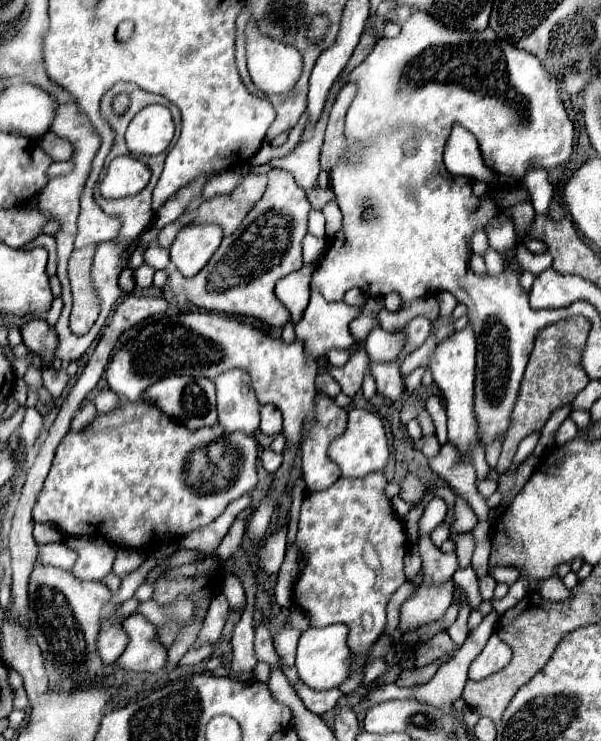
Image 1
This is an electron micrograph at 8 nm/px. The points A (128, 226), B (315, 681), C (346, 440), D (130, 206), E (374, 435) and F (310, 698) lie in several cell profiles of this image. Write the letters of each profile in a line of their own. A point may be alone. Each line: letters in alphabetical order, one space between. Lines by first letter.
A D
B
C E
F

